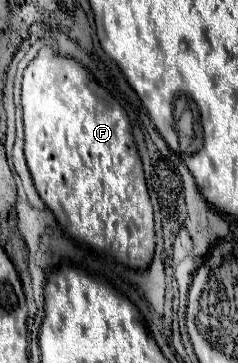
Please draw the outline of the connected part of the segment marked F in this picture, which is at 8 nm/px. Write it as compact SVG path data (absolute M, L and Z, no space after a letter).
M41 48L37 58L27 66L23 74L21 104L25 122L25 160L41 200L55 214L59 226L73 240L93 250L105 250L129 268L145 270L155 250L153 208L125 110L113 104L109 92L95 82L83 64L59 56L53 48Z

